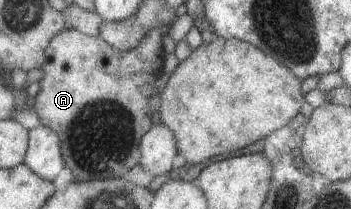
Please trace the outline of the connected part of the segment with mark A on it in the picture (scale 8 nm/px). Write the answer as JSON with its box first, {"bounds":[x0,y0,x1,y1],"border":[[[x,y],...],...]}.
{"bounds":[34,25,169,182],"border":[[[157,25],[145,33],[141,42],[128,51],[117,50],[103,37],[92,37],[80,30],[67,28],[57,33],[47,50],[44,62],[41,90],[35,97],[34,110],[41,117],[42,124],[60,134],[66,166],[81,182],[101,179],[127,178],[129,170],[140,164],[142,159],[141,141],[152,129],[153,116],[151,98],[155,94],[155,82],[163,72],[163,56],[166,48],[164,38],[169,25]]]}

